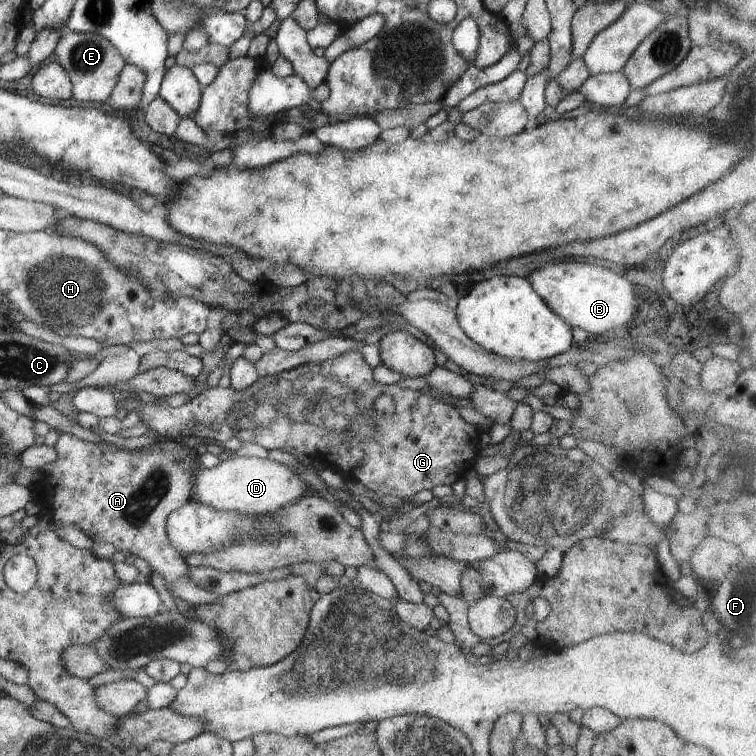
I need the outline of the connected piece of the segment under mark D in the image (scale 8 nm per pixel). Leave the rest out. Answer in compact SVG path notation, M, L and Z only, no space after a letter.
M233 454L216 466L203 467L195 474L195 478L190 480L188 501L220 511L263 515L294 502L305 492L307 484L287 464L258 457L237 457Z

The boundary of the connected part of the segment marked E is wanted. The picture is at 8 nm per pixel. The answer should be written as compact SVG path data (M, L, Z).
M65 30L59 42L55 45L56 61L65 70L70 78L71 99L75 101L105 102L107 96L111 94L113 86L117 84L120 70L123 68L123 57L103 36L93 33L76 33Z

